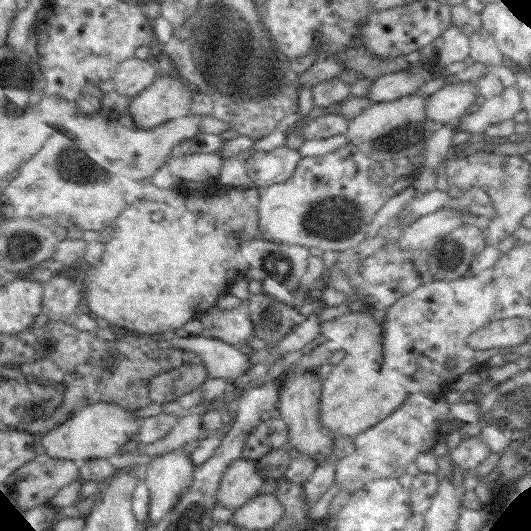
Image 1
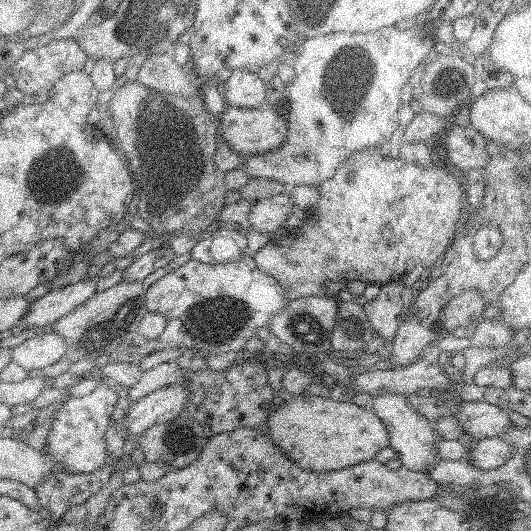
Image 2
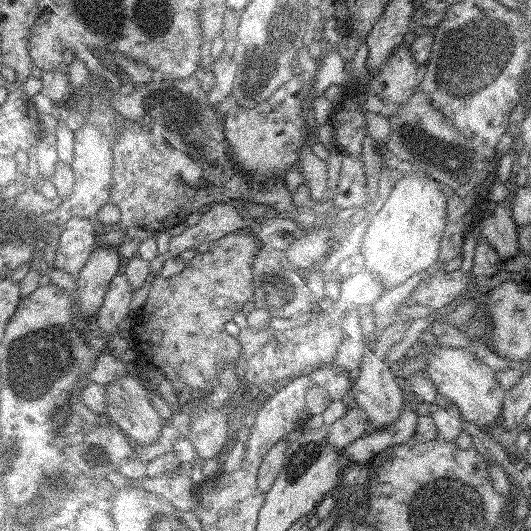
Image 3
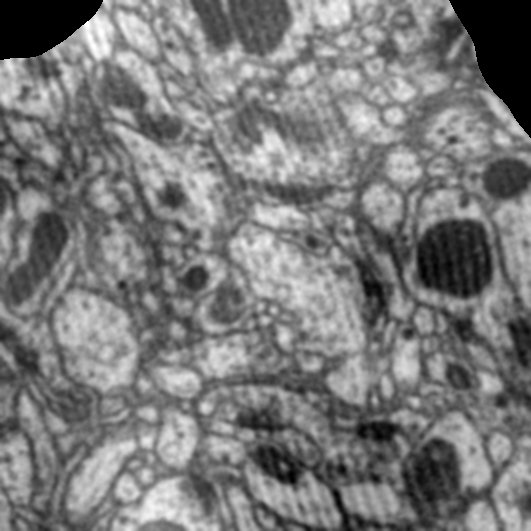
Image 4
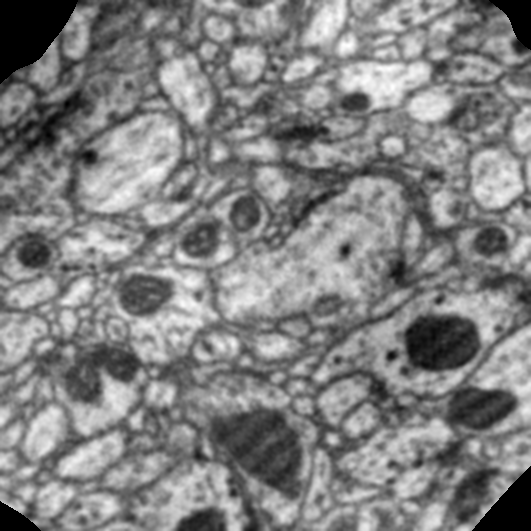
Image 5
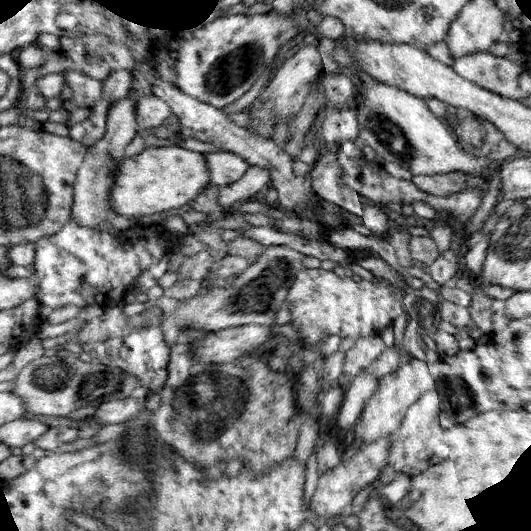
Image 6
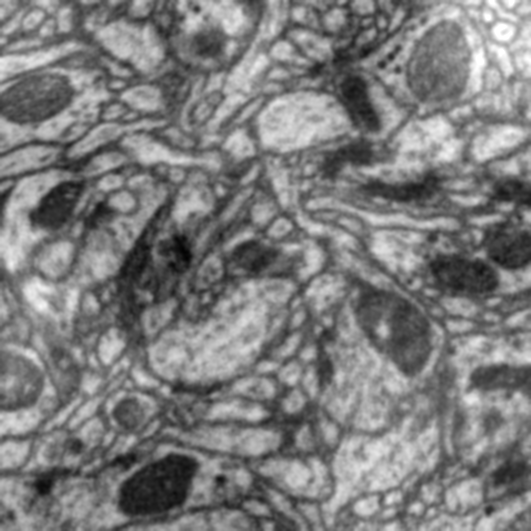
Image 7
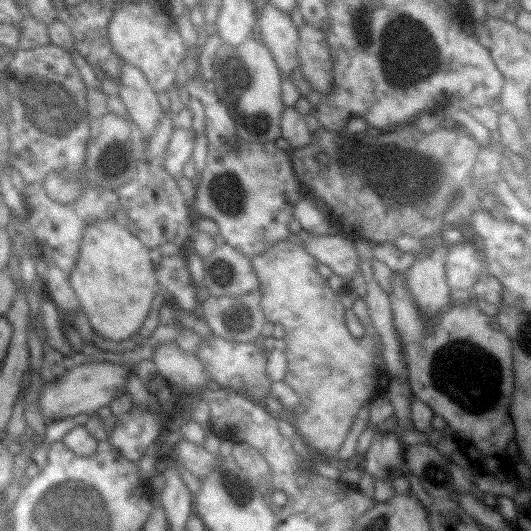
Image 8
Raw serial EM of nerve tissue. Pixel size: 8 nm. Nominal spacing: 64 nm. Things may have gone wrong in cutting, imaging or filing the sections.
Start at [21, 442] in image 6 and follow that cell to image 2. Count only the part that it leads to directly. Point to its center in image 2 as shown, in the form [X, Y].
[46, 311]

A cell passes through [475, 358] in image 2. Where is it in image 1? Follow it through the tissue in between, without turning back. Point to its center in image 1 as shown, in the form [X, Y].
[190, 429]

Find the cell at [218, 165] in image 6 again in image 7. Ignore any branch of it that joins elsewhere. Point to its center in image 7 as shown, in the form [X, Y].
[240, 143]

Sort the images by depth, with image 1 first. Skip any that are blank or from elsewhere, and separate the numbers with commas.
1, 2, 5, 8, 4, 3, 7, 6

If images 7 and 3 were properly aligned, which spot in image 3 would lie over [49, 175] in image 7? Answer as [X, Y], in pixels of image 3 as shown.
[336, 463]

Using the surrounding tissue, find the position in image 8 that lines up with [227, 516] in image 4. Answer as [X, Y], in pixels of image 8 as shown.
[157, 514]

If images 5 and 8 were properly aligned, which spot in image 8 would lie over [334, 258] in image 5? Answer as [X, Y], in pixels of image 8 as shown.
[330, 355]

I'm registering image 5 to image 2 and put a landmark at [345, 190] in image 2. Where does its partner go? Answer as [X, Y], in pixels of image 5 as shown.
[354, 307]

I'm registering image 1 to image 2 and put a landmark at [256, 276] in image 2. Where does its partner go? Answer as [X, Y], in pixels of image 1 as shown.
[270, 206]

